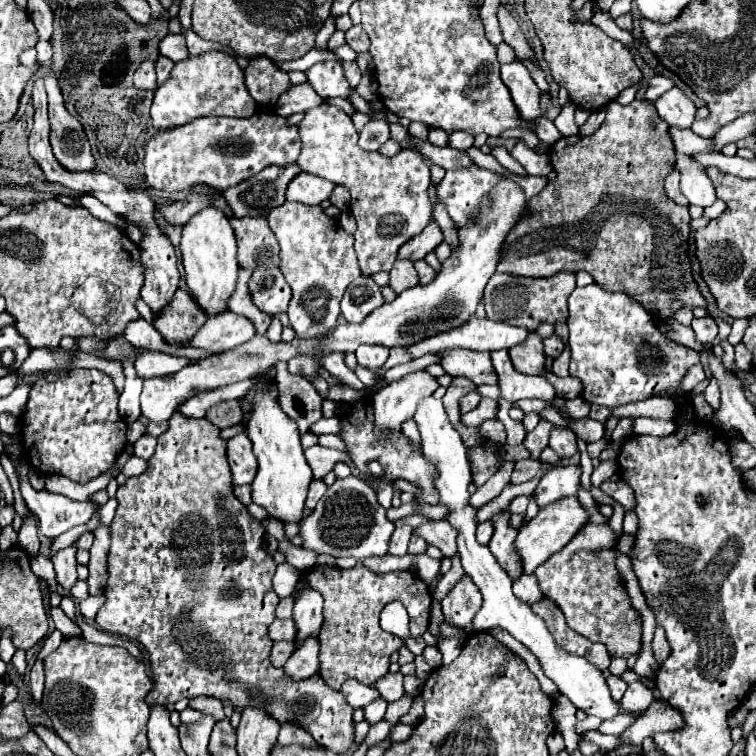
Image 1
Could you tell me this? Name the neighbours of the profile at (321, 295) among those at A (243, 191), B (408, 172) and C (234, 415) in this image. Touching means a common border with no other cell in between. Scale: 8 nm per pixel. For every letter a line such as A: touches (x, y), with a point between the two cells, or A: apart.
A: touches (274, 207)
B: touches (356, 255)
C: apart

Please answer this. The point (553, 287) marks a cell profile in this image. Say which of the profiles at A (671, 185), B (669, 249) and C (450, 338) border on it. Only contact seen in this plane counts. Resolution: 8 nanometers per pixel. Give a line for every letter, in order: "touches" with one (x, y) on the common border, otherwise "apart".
A: apart
B: touches (535, 277)
C: touches (507, 323)

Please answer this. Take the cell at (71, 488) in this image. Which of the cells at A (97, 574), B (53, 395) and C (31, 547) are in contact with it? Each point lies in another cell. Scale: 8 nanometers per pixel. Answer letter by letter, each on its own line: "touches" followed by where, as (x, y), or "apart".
A: apart
B: touches (77, 481)
C: apart

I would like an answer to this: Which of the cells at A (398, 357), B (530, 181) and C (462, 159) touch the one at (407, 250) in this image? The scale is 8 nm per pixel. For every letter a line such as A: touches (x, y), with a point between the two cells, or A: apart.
A: apart
B: apart
C: apart

